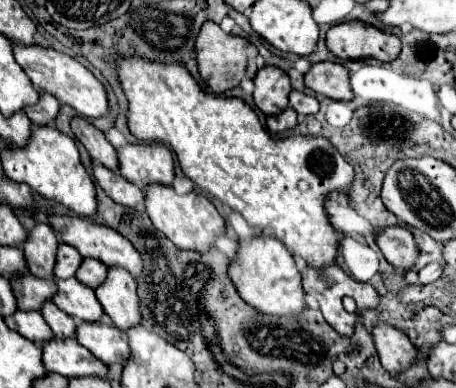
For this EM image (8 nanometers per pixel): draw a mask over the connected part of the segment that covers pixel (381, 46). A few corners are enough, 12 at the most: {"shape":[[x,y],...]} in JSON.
{"shape":[[362,21],[326,33],[326,47],[340,59],[400,55],[400,39]]}

